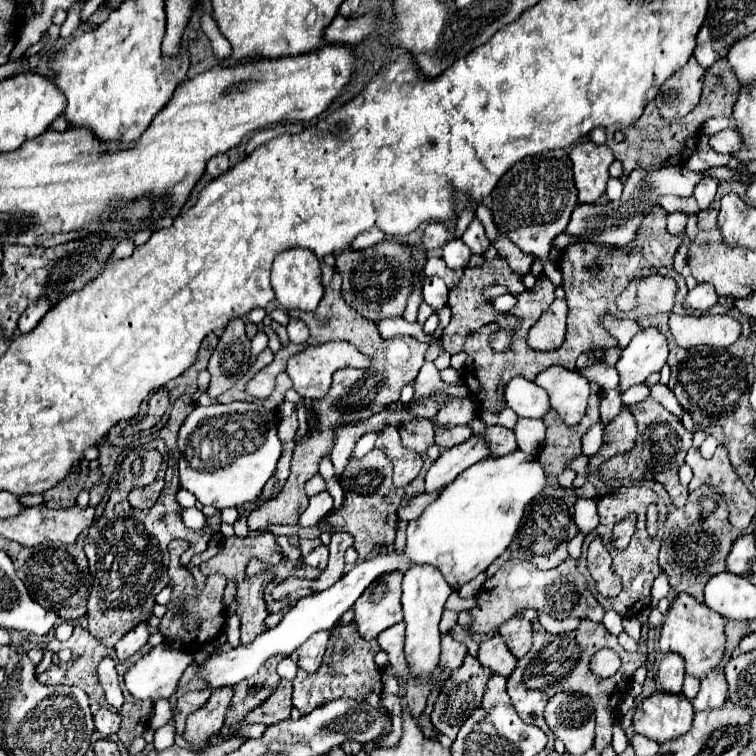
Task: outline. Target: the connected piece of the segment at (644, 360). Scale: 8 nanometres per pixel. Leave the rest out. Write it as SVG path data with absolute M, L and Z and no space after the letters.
M642 329L622 351L616 369L620 373L618 391L624 393L632 385L640 385L646 381L650 373L658 373L668 357L668 341L656 329Z

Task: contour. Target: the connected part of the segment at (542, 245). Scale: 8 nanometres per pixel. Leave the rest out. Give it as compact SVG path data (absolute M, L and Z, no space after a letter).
M566 149L538 153L518 161L498 181L490 195L490 211L494 223L502 235L516 243L524 253L534 255L540 261L548 259L552 241L566 231L572 209L578 205L572 161Z

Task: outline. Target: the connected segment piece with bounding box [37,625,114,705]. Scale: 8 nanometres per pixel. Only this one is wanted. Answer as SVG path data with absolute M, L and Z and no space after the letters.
M76 625L70 641L70 661L66 663L51 664L51 666L41 675L37 676L40 683L45 685L76 685L86 695L90 701L98 701L106 705L104 691L100 683L96 683L96 667L106 655L114 655L114 649L98 643L90 635L88 629Z

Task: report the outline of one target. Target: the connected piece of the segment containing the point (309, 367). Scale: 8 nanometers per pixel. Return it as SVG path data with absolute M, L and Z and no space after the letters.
M336 341L336 343L318 345L318 347L306 347L304 351L296 353L294 357L290 357L286 373L290 375L290 379L294 383L294 391L298 391L300 397L316 401L316 399L324 399L324 395L328 393L334 371L338 371L342 367L368 367L368 365L370 365L370 359L366 355L362 355L354 345Z

